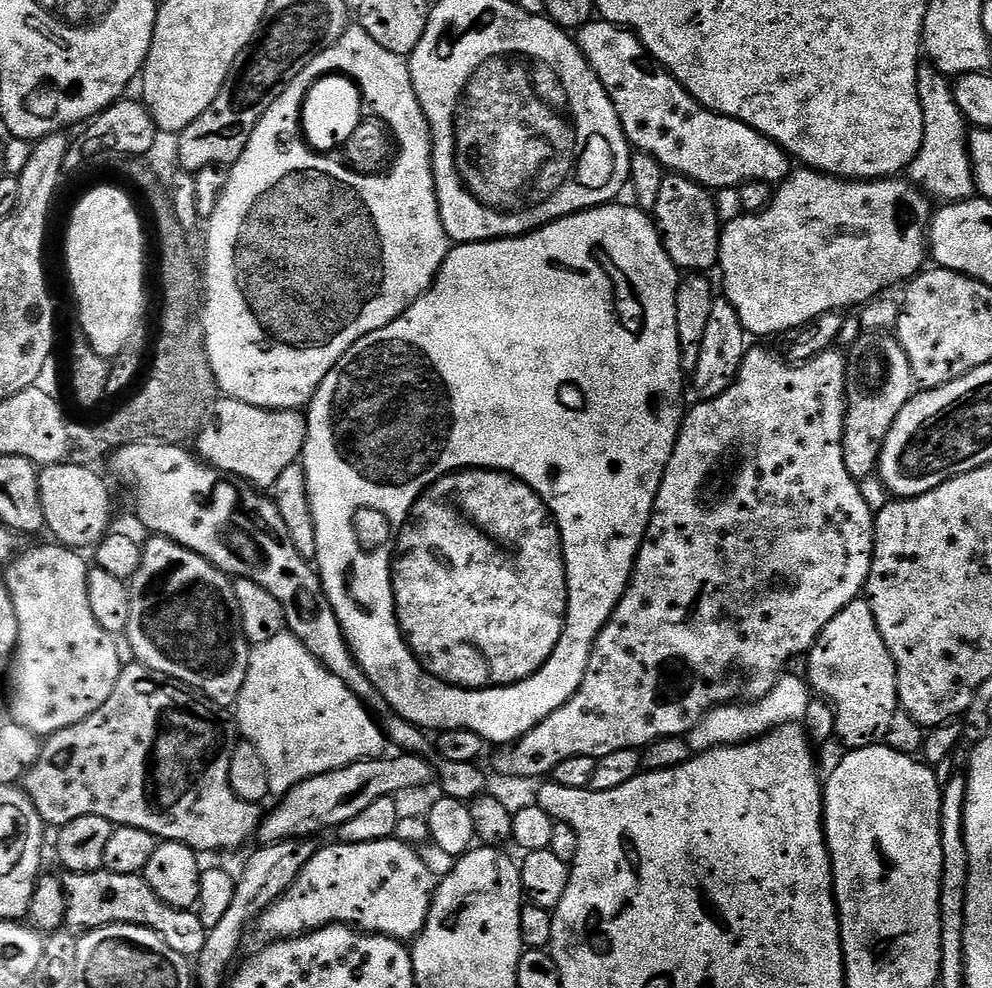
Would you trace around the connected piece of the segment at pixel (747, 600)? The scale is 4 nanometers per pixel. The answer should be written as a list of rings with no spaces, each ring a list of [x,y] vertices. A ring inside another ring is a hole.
[[[749,347],[736,381],[718,398],[700,400],[687,409],[680,425],[680,433],[674,446],[674,454],[666,466],[666,474],[660,483],[652,517],[644,540],[632,567],[628,588],[612,611],[608,625],[600,632],[592,647],[586,674],[574,695],[554,714],[550,714],[534,730],[530,730],[515,744],[495,749],[492,764],[500,776],[513,776],[516,780],[536,780],[551,777],[558,762],[566,762],[571,756],[601,757],[614,754],[614,750],[643,749],[667,736],[687,737],[689,730],[711,710],[723,704],[731,704],[743,698],[745,701],[761,700],[774,690],[780,677],[785,675],[788,663],[795,656],[807,654],[822,630],[850,602],[861,599],[868,586],[872,565],[872,551],[876,545],[876,521],[874,511],[860,493],[861,485],[846,470],[844,461],[844,415],[848,409],[848,365],[839,351],[829,350],[812,360],[792,363],[775,351]]]

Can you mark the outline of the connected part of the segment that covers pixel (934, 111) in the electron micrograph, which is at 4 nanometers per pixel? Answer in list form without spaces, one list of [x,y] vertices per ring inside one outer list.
[[[922,62],[919,66],[918,98],[923,114],[923,144],[908,167],[909,179],[921,191],[935,199],[942,198],[941,201],[944,202],[969,199],[975,193],[975,180],[973,178],[972,160],[969,158],[968,152],[968,123],[953,96],[953,85],[949,77],[941,74],[930,62]]]

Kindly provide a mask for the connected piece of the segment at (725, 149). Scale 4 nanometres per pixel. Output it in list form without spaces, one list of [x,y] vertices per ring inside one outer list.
[[[593,18],[578,29],[580,53],[588,60],[614,102],[614,110],[635,151],[653,156],[669,173],[685,176],[709,190],[739,188],[755,180],[779,185],[790,175],[790,157],[779,144],[746,122],[704,108],[667,68],[648,55],[636,33]]]

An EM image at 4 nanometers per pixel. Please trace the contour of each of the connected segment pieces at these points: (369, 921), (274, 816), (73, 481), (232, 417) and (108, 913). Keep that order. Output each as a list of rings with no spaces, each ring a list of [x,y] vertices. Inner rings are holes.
[[[400,838],[391,840],[379,840],[378,842],[362,842],[361,844],[341,844],[333,842],[325,846],[317,847],[314,858],[310,858],[310,862],[306,862],[306,866],[302,870],[302,874],[298,874],[298,878],[294,882],[294,886],[290,886],[285,890],[280,897],[271,904],[266,911],[258,918],[258,925],[264,932],[268,932],[267,939],[274,940],[289,940],[291,936],[303,936],[305,932],[310,932],[314,928],[325,928],[328,924],[347,924],[355,926],[362,932],[376,932],[380,936],[393,936],[396,940],[405,942],[411,941],[424,928],[426,918],[430,914],[430,906],[432,899],[436,893],[436,885],[438,878],[430,870],[430,866],[426,866],[426,862],[421,858],[419,851],[414,847],[411,848],[408,844],[403,844]]]
[[[396,754],[393,760],[389,758],[373,758],[371,760],[359,760],[345,768],[339,768],[333,772],[327,772],[321,776],[310,778],[298,786],[294,786],[285,796],[279,797],[276,809],[272,813],[265,815],[261,819],[258,829],[258,840],[260,844],[277,844],[283,840],[299,840],[301,838],[312,838],[317,834],[315,832],[324,832],[327,828],[332,830],[339,829],[342,822],[350,822],[370,802],[378,802],[378,798],[387,796],[395,797],[396,792],[412,792],[415,788],[424,788],[428,783],[433,783],[434,768],[429,761],[422,756],[411,754]]]
[[[49,464],[39,469],[40,473],[40,497],[42,498],[42,510],[47,531],[53,532],[55,539],[65,548],[73,550],[95,549],[103,536],[108,535],[112,520],[112,496],[104,485],[104,480],[92,468],[84,464]]]
[[[217,398],[194,445],[205,464],[211,464],[219,472],[239,476],[257,490],[271,490],[282,470],[301,459],[307,437],[308,422],[303,411],[259,408],[246,402]]]
[[[69,872],[62,876],[66,890],[66,924],[72,930],[105,928],[111,924],[137,924],[154,930],[170,950],[189,958],[198,958],[206,946],[208,928],[202,926],[199,911],[191,908],[166,906],[140,874],[114,874],[113,872]]]

